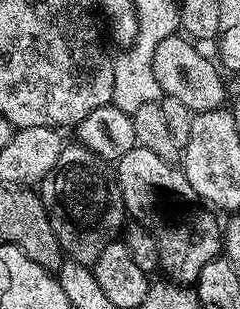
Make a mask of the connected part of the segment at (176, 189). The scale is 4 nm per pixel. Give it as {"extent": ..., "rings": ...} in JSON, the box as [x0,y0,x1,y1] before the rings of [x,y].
{"extent":[114,146,221,284],"rings":[[[134,146],[114,163],[115,178],[123,193],[126,213],[140,223],[149,224],[159,249],[159,265],[170,281],[180,284],[198,283],[201,268],[221,254],[221,222],[206,205],[200,204],[182,169],[161,160],[157,152]]]}

